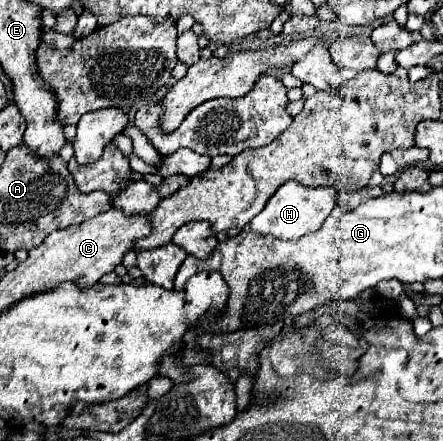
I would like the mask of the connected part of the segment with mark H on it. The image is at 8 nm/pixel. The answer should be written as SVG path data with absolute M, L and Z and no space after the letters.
M286 181L270 197L266 207L250 221L250 231L260 235L274 235L278 239L298 239L308 231L316 231L330 215L338 191L334 187L302 187L296 181Z

